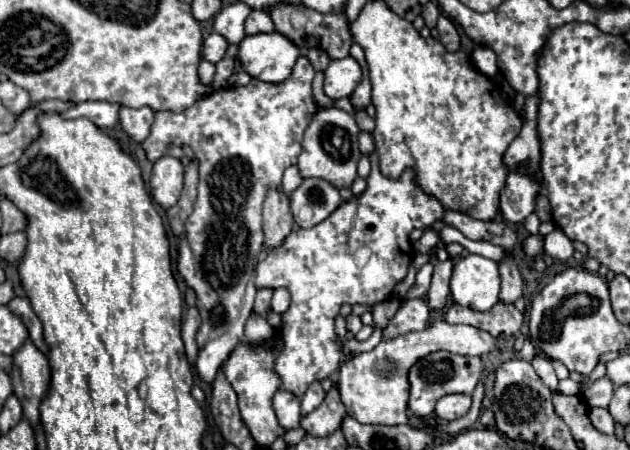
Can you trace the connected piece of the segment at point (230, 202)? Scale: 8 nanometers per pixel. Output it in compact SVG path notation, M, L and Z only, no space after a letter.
M302 56L302 60L296 62L290 78L286 78L280 84L268 84L252 78L250 84L246 86L212 92L194 102L188 110L156 112L150 136L142 142L142 148L150 162L162 158L166 154L168 144L176 144L176 146L190 146L200 164L198 198L194 202L194 212L186 222L186 238L192 246L196 260L198 284L192 288L196 290L196 306L202 316L202 324L196 334L198 342L196 372L202 382L210 384L214 380L218 368L228 360L230 352L244 338L244 324L252 312L256 294L248 290L244 300L244 290L258 264L258 252L264 246L262 202L268 190L282 188L282 172L286 170L286 166L297 164L298 154L302 150L304 130L308 128L308 122L312 122L312 114L316 114L318 110L312 96L312 80L314 80L314 68L308 62L308 58Z

